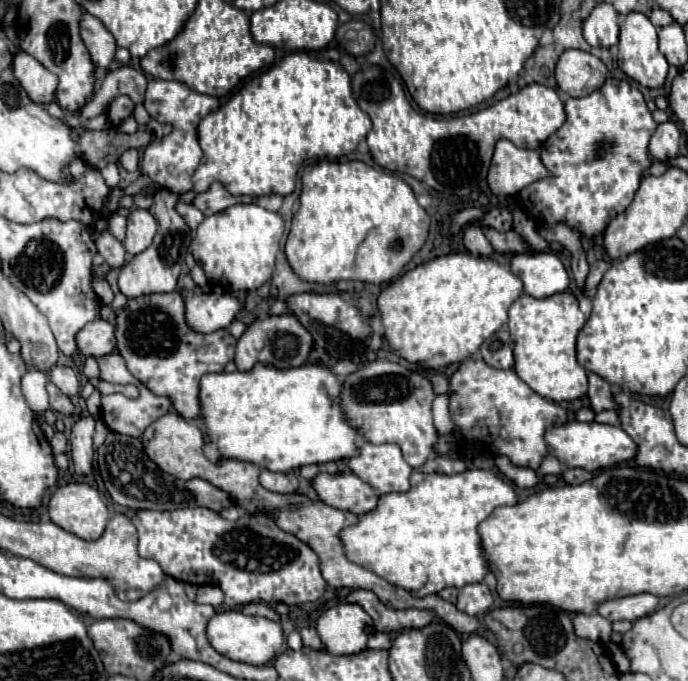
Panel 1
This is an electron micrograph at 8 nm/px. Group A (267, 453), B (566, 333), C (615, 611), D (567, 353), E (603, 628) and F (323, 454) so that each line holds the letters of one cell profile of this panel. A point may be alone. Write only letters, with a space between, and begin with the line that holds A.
A F
B D
C
E

